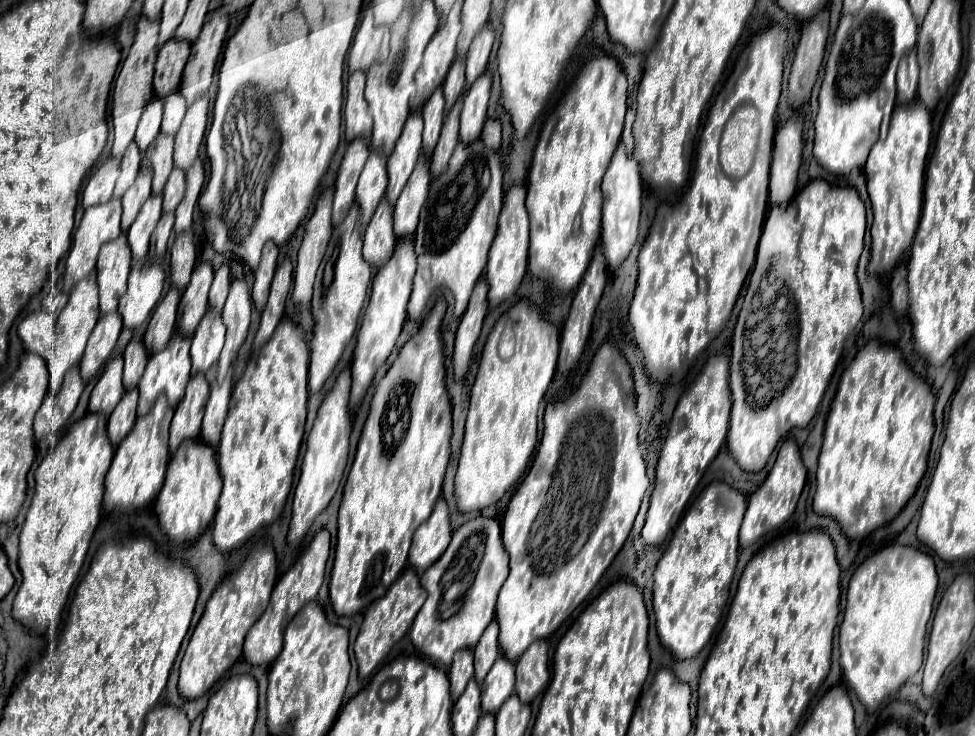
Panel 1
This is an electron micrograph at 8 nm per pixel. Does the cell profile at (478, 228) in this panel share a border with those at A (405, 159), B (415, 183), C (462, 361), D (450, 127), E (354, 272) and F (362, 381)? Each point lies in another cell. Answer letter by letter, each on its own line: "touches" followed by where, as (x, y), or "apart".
A: apart
B: touches (421, 209)
C: touches (470, 297)
D: touches (448, 162)
E: apart
F: touches (413, 277)

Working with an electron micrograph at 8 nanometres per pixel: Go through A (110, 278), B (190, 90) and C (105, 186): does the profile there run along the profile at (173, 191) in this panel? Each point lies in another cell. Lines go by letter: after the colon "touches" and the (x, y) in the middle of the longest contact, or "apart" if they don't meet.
A: apart
B: apart
C: apart

